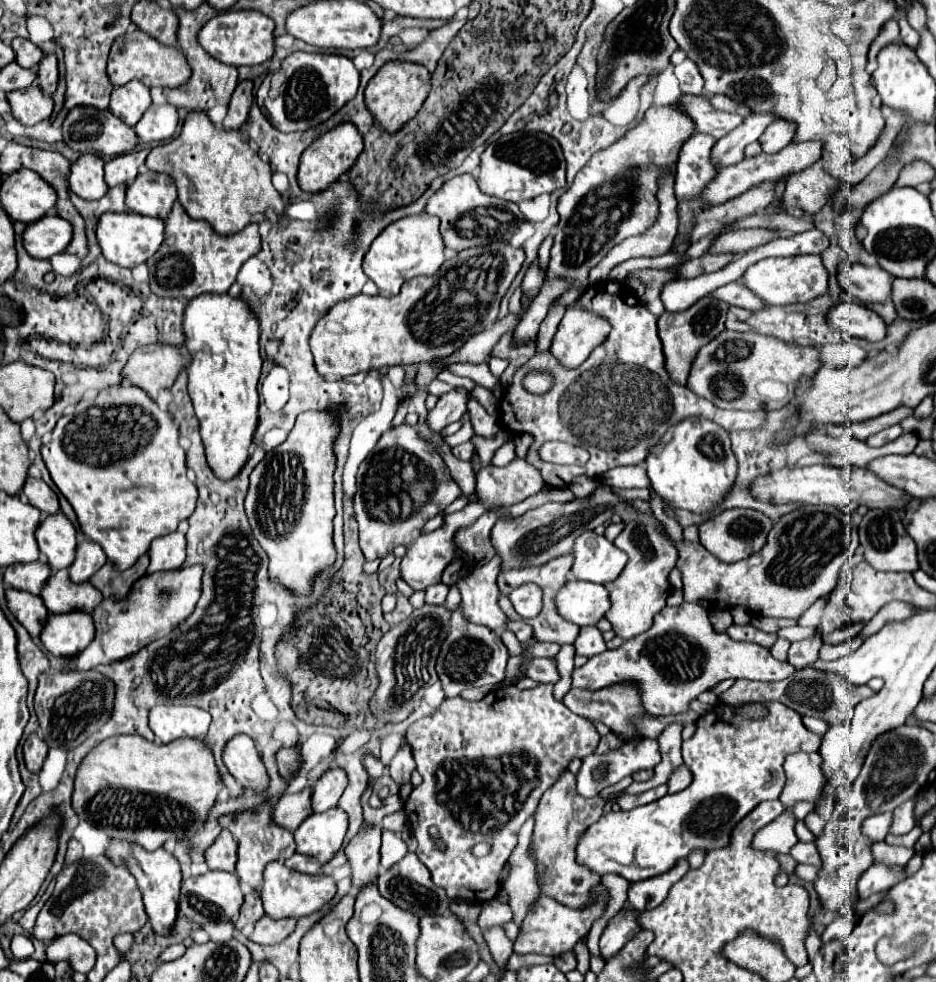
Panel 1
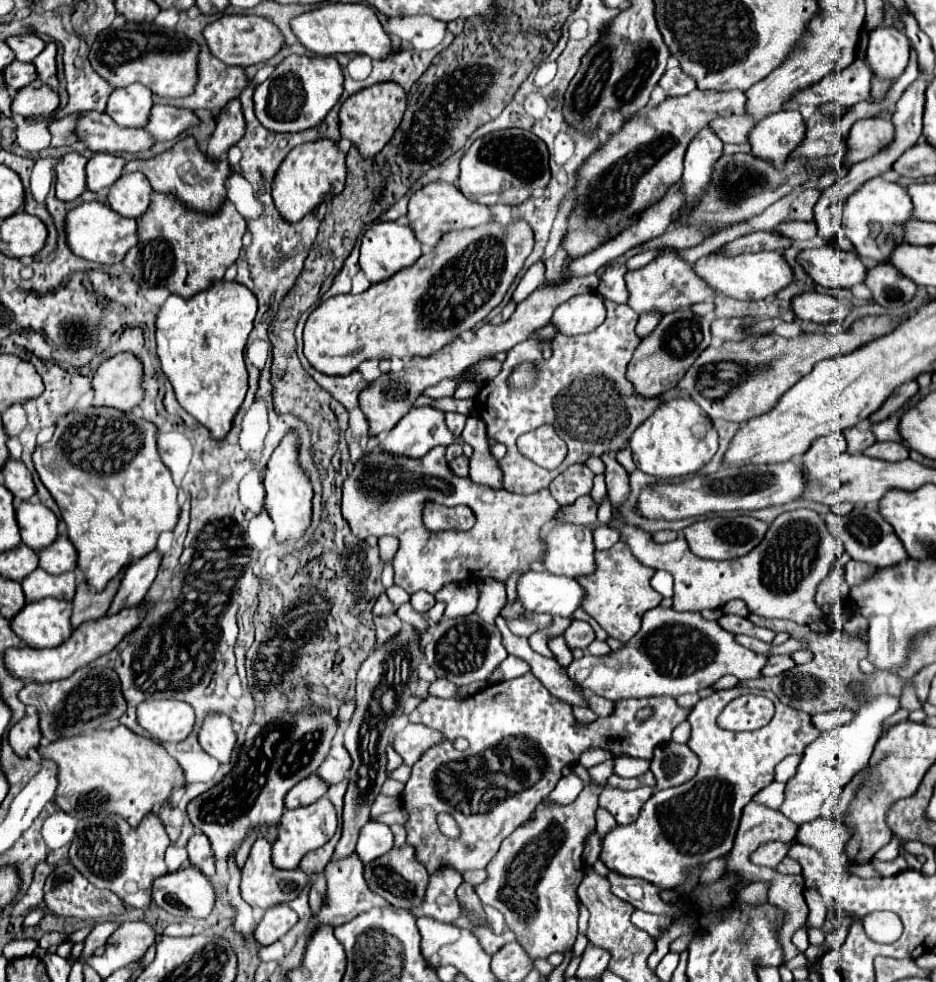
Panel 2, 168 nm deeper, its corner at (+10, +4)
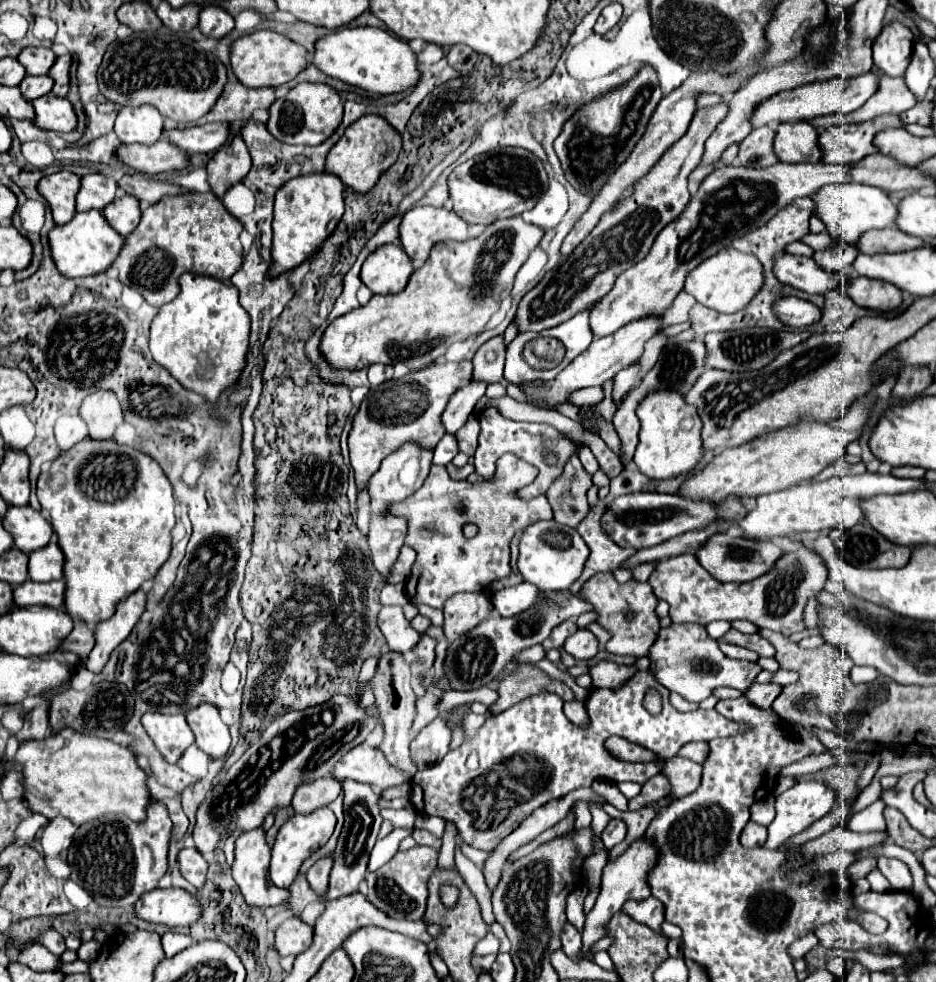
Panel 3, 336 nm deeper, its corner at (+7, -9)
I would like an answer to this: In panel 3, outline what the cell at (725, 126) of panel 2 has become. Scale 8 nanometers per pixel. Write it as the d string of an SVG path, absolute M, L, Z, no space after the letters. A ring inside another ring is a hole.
M771 126L755 128L745 140L739 142L739 164L749 168L765 168L777 162L773 154L773 136L775 130Z

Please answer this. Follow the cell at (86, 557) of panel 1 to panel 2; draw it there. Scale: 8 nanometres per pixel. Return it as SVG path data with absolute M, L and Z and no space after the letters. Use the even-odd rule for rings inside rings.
M60 523L58 529L60 529L58 539L54 543L50 543L48 547L38 551L38 567L52 573L52 575L60 575L60 573L76 569L74 545L64 535L64 525L62 523Z

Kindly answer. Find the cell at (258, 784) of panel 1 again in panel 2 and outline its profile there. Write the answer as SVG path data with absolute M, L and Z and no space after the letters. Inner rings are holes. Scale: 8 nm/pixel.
M210 711L198 729L198 741L208 755L220 763L228 763L236 743L236 733L232 729L230 717L218 711Z

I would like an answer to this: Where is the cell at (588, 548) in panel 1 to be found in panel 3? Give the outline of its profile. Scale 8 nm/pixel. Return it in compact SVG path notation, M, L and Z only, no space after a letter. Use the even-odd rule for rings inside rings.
M543 520L543 522L535 522L527 526L527 530L523 532L521 542L519 542L517 566L519 566L521 576L527 582L549 592L549 590L571 588L571 584L579 580L587 558L589 558L589 546L585 544L585 540L579 536L575 528L557 524L553 520L549 522Z

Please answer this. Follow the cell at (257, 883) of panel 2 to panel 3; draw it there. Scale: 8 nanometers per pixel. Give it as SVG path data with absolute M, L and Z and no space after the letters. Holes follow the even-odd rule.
M261 828L243 832L243 836L237 838L233 880L241 888L241 894L251 908L267 908L263 906L263 900L269 888L269 860L271 850Z

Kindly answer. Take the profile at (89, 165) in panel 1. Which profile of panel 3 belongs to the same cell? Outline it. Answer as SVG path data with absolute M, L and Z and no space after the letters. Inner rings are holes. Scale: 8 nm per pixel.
M55 172L37 184L39 192L45 196L45 200L51 204L53 220L55 224L67 224L75 214L75 198L81 186L81 178L73 172Z

